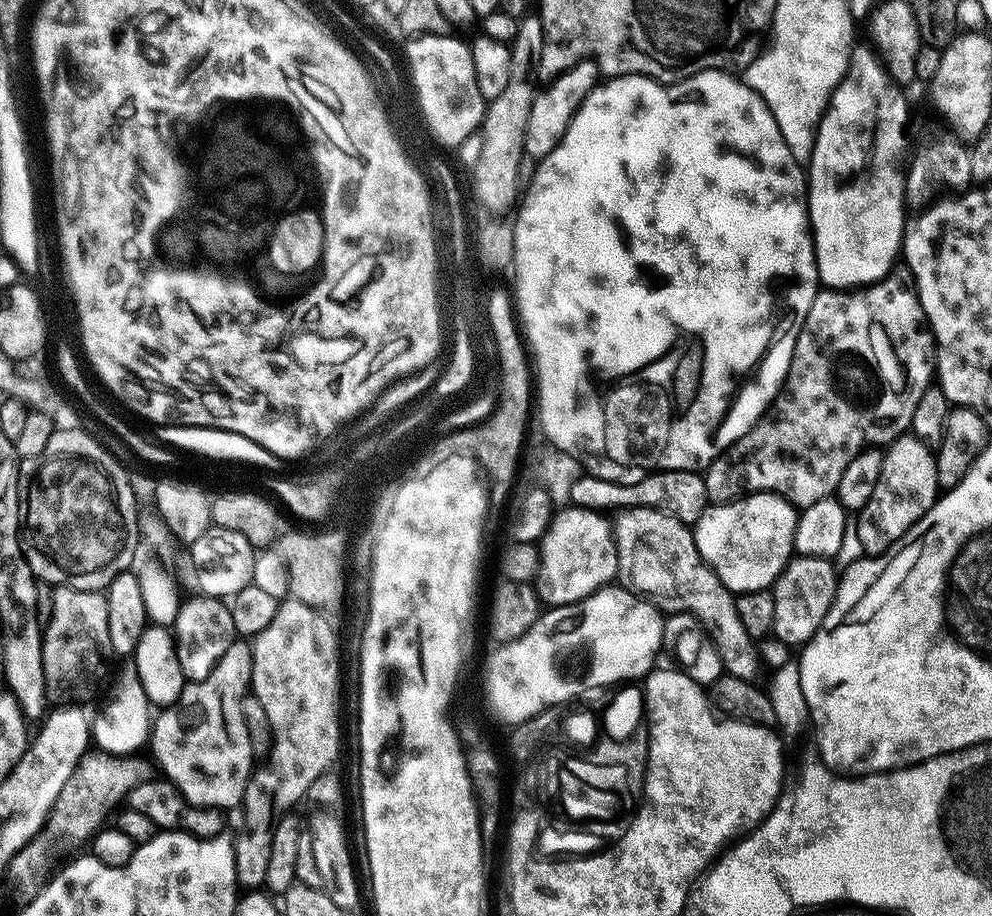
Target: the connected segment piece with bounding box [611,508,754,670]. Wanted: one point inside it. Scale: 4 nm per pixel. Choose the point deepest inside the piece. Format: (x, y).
(657, 555)

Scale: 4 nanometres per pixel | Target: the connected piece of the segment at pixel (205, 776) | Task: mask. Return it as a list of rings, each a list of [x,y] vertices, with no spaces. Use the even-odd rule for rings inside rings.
[[[237,638],[218,658],[214,670],[206,678],[185,683],[176,703],[168,705],[153,719],[150,733],[150,749],[156,755],[165,777],[171,780],[189,803],[199,808],[241,807],[248,779],[252,776],[254,749],[248,733],[248,718],[244,712],[244,702],[252,687],[252,646],[247,639]]]

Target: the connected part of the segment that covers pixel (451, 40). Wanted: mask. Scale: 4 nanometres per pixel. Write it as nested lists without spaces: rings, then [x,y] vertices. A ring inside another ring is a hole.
[[[424,35],[407,41],[406,58],[411,81],[420,91],[421,106],[427,127],[448,146],[468,139],[483,125],[486,101],[478,90],[471,47],[454,38],[455,35]]]

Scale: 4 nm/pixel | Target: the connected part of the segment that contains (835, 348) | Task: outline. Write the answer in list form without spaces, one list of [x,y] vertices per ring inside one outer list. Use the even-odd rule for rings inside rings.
[[[893,270],[883,280],[877,280],[874,284],[855,290],[817,291],[814,306],[810,306],[810,314],[806,314],[806,322],[796,339],[790,370],[786,374],[780,393],[776,395],[774,406],[761,416],[760,420],[745,436],[738,438],[738,442],[734,442],[718,458],[714,458],[711,466],[703,469],[702,475],[706,486],[706,494],[711,503],[725,504],[745,495],[745,493],[775,492],[777,496],[790,501],[793,508],[803,510],[813,506],[814,502],[831,497],[835,493],[838,482],[841,481],[842,472],[846,470],[850,462],[853,462],[860,452],[863,452],[869,446],[888,446],[896,437],[905,435],[911,429],[914,406],[918,406],[922,394],[934,380],[936,341],[933,340],[931,331],[926,327],[920,297],[910,287],[905,273],[901,272]]]

